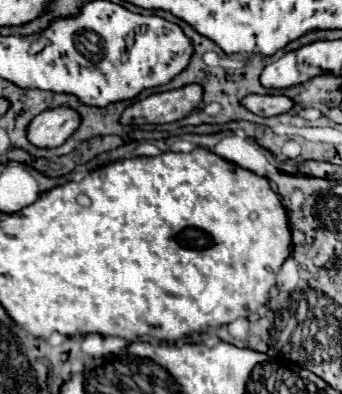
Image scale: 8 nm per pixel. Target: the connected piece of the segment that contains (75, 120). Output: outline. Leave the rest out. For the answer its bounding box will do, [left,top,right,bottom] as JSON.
[28,108,80,148]

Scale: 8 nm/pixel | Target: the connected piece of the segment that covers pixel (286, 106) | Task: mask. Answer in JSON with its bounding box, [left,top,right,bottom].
[240,94,292,116]

